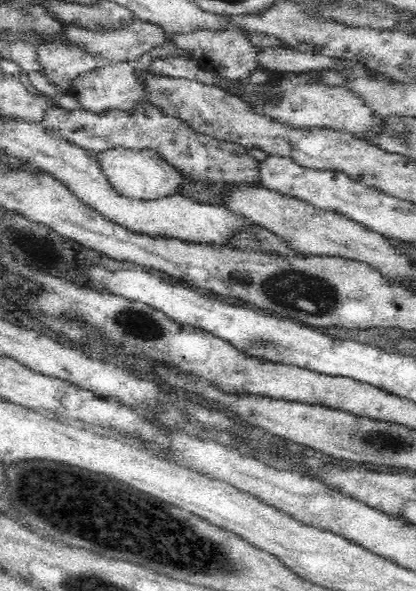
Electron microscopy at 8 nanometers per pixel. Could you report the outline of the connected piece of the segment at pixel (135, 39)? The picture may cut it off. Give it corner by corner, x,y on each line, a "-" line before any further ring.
138,19
124,24
121,28
117,28
113,35
90,35
85,32
85,29
77,27
76,24
70,24
69,27
67,25
67,28
64,30
64,36
69,43
81,47
101,64
117,64
141,59
142,55
148,53
152,47
162,45
162,43
168,40
165,34
164,29
160,25
142,22

